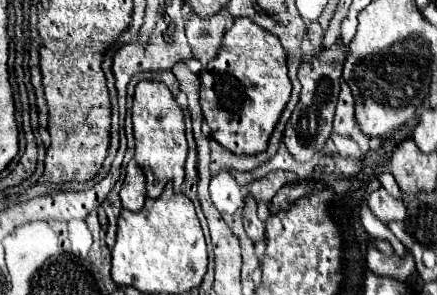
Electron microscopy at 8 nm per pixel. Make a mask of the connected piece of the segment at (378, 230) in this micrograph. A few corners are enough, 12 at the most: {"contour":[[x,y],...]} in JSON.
{"contour":[[363,201],[361,223],[371,237],[387,239],[403,253],[403,243],[379,221]]}

